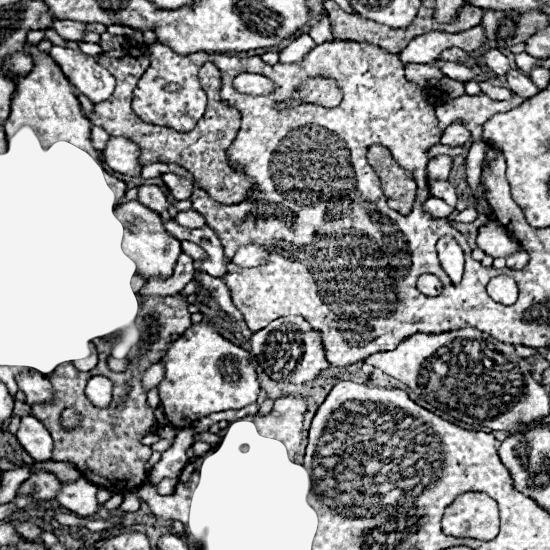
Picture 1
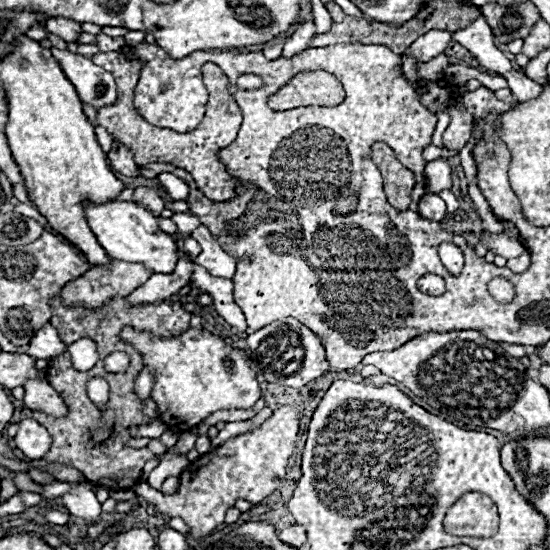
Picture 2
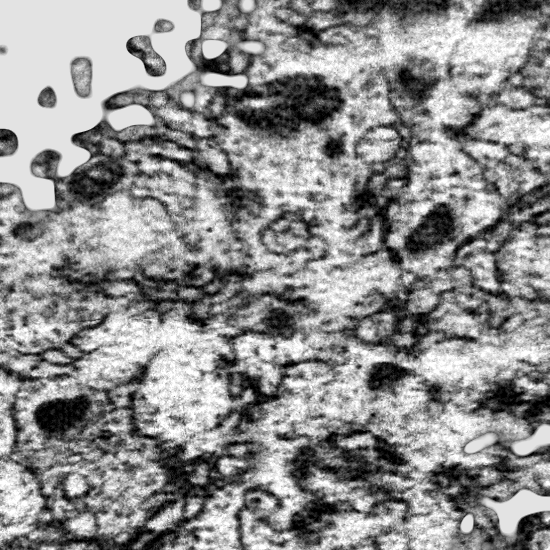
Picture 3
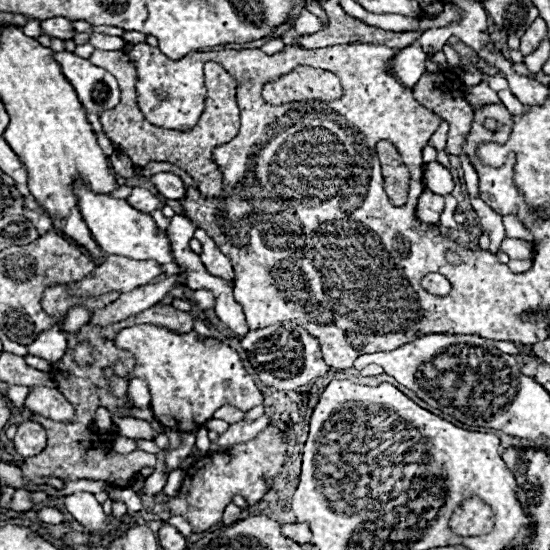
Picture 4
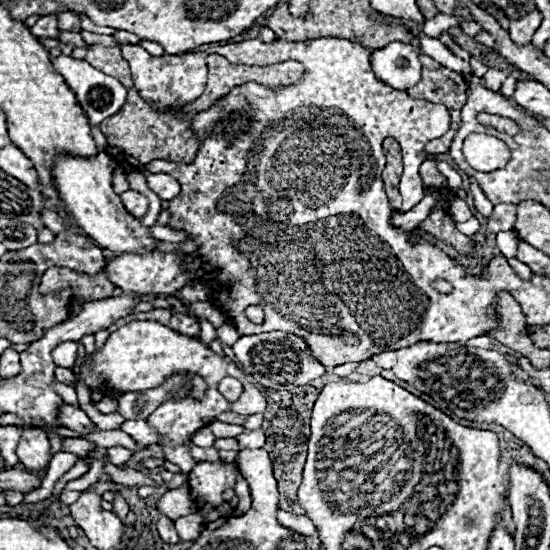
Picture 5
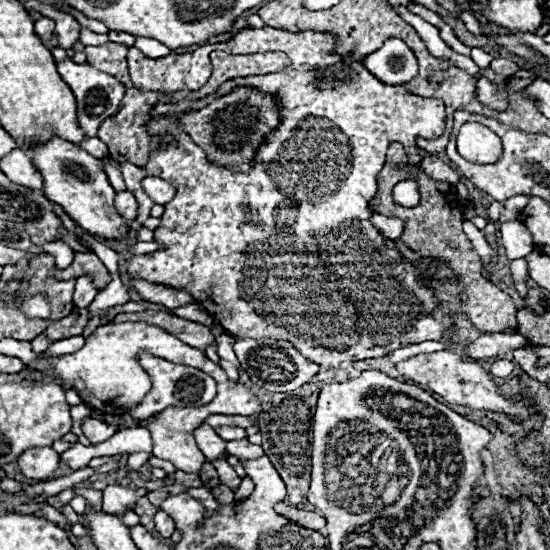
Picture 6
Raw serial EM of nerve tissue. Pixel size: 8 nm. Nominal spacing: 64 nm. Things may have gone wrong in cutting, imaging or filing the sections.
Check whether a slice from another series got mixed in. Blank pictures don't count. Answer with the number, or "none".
3

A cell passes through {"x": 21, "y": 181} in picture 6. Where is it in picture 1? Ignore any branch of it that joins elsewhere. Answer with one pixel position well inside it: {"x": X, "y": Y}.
{"x": 0, "y": 146}

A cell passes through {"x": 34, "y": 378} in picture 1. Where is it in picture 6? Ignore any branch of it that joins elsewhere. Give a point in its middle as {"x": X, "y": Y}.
{"x": 97, "y": 431}

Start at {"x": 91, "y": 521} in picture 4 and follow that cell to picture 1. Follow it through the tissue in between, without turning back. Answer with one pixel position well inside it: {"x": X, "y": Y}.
{"x": 80, "y": 497}

